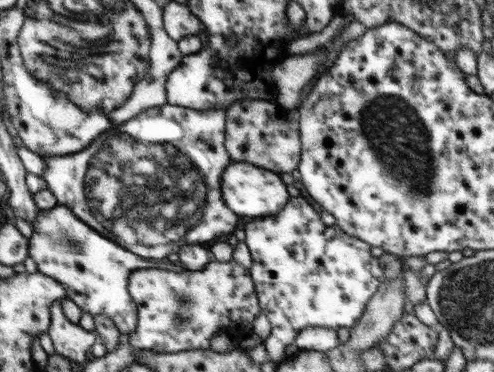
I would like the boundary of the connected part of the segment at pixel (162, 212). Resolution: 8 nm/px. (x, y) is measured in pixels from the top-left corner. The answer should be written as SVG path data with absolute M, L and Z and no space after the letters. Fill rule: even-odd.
M166 104L166 105L163 105L163 106L158 106L158 107L155 107L155 109L147 109L147 111L145 111L145 112L143 112L143 113L139 113L139 115L137 115L137 117L134 117L134 118L133 118L133 119L130 119L130 120L129 120L129 121L126 121L126 122L125 122L125 125L121 125L121 126L118 126L118 127L119 127L119 129L108 129L108 130L107 130L107 131L106 131L106 132L105 132L105 133L102 133L102 134L101 134L101 135L98 135L98 136L96 136L96 137L95 137L95 141L92 141L92 142L91 142L91 145L89 145L89 147L86 147L86 148L85 148L85 149L84 149L84 150L83 150L83 151L78 151L78 152L77 152L77 153L72 153L72 154L71 154L71 155L40 155L40 156L41 156L41 157L42 157L42 159L43 159L43 160L44 160L44 161L45 161L45 164L46 164L46 166L47 166L47 168L46 168L46 170L45 170L45 173L44 173L44 175L43 175L43 177L42 177L42 179L43 179L43 181L45 181L45 183L47 183L47 185L48 185L48 190L49 190L49 191L51 191L51 193L53 193L53 195L54 195L54 196L55 196L55 197L56 197L56 198L57 198L57 199L58 199L58 203L59 203L59 204L61 204L61 205L64 205L64 206L65 206L65 207L68 207L68 208L72 208L72 211L73 211L73 212L74 212L74 214L75 214L75 215L76 215L76 216L78 216L78 218L79 218L79 219L82 219L82 220L83 220L83 221L84 221L84 222L85 222L85 223L87 223L87 224L90 224L90 226L91 226L91 227L92 227L92 228L95 228L95 231L98 231L98 232L99 232L99 233L100 233L100 234L101 234L101 235L111 235L111 233L112 233L112 235L113 235L113 237L114 237L114 238L115 238L115 239L117 239L117 237L116 237L116 236L115 236L115 235L119 235L119 237L120 237L120 240L118 240L118 239L117 239L117 240L116 240L116 241L119 241L119 242L117 242L117 243L119 243L119 244L120 244L120 245L121 245L121 246L123 246L123 247L124 247L124 248L129 248L129 245L135 245L135 255L139 255L139 257L147 257L147 259L163 259L163 257L167 257L167 255L169 255L169 253L171 253L171 252L178 252L178 251L179 251L179 250L180 250L180 249L181 249L181 248L182 248L182 247L183 247L183 246L189 246L189 245L191 245L191 244L200 244L200 245L201 245L201 244L203 244L203 243L204 243L204 242L205 242L205 243L207 243L207 241L213 241L213 239L217 239L217 237L223 237L223 235L225 235L225 233L231 233L231 231L234 231L234 229L235 229L235 228L236 228L236 227L235 227L235 225L237 225L237 215L235 215L235 213L233 213L233 211L231 211L231 209L229 209L229 207L227 207L227 203L225 203L225 201L223 201L223 197L221 197L221 195L222 195L222 193L221 193L221 189L222 189L222 183L223 183L223 175L224 175L224 173L225 173L225 171L226 171L226 168L227 168L227 167L228 167L228 166L230 166L230 163L231 163L231 161L233 161L233 160L232 160L232 159L231 159L231 158L230 158L230 154L229 154L229 152L228 152L228 151L227 151L227 150L226 150L226 144L225 144L225 143L226 143L226 109L219 109L219 111L197 111L197 110L193 110L193 109L189 109L189 108L187 108L187 107L180 107L180 106L175 106L175 105L170 105L170 104ZM159 221L161 221L161 223L171 223L171 225L174 225L174 226L173 226L173 227L171 227L171 228L170 228L170 229L169 229L169 230L168 230L168 232L167 232L167 233L165 233L165 236L166 236L166 237L167 237L167 238L168 238L168 239L169 239L169 237L170 237L170 239L169 239L169 240L170 240L170 241L175 241L175 243L169 243L169 242L170 242L170 241L169 241L169 240L167 240L167 241L166 241L166 242L165 242L165 240L164 240L164 236L162 236L162 238L159 238L159 235L160 235L160 234L159 234L159 233L160 233L160 232L159 232L159 230L158 230L158 229L159 229L159 228L158 228L158 227L157 227L157 225L158 225L158 226L159 226ZM139 234L140 234L140 235L141 235L141 236L143 236L143 239L142 239L142 242L143 242L143 243L144 243L144 245L136 245L136 244L138 244L138 243L139 243L139 239L138 239L138 238L139 238Z

